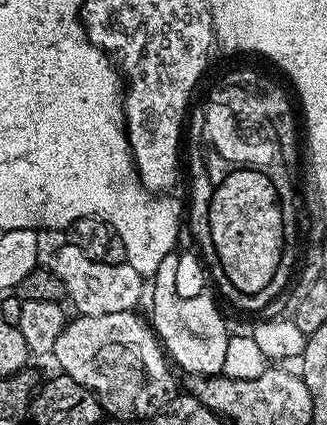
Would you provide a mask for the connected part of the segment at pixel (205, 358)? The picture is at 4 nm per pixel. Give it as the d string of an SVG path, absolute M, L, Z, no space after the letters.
M175 252L166 255L158 266L158 271L150 277L150 297L152 293L152 332L164 346L165 354L177 370L185 369L185 374L205 379L223 374L222 363L226 360L226 343L230 336L228 325L216 306L216 301L206 294L197 297L183 297L176 284L180 281L182 266Z

